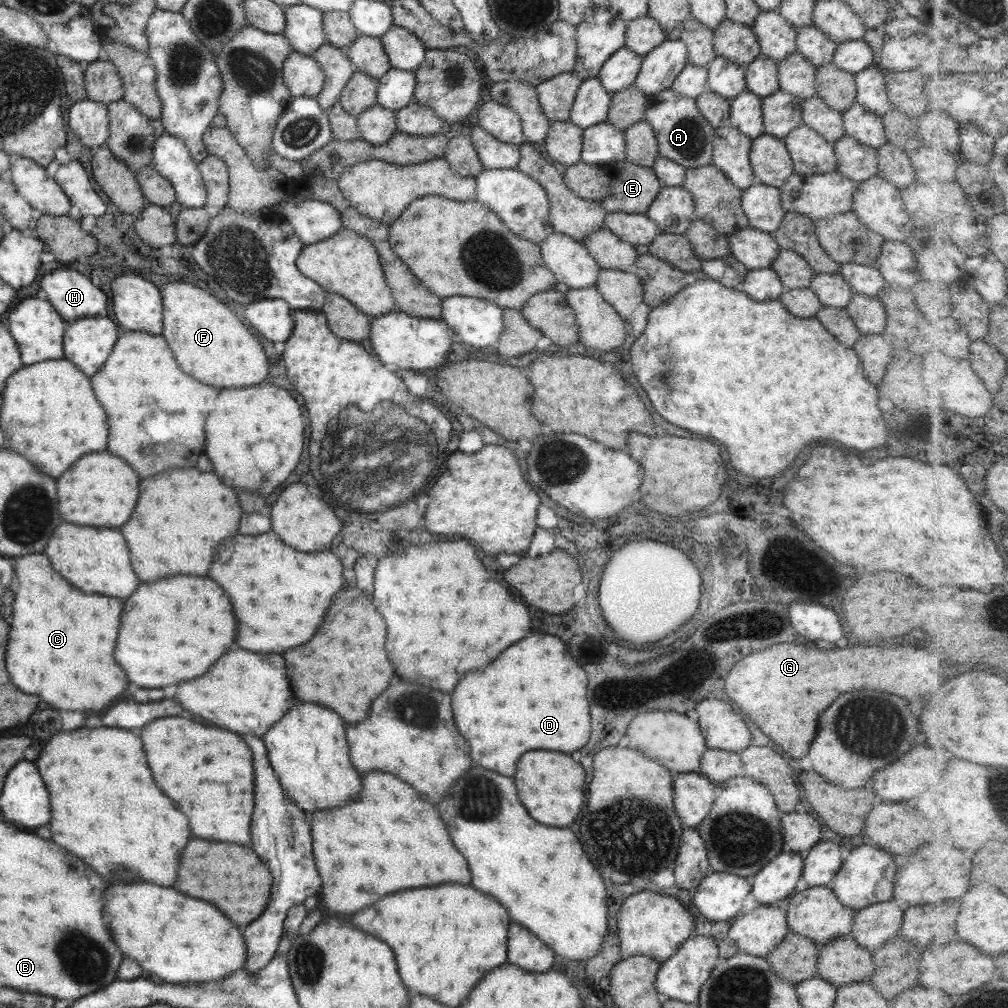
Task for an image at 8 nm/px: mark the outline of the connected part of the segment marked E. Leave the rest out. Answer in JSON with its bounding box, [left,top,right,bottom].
[599,160,662,214]

